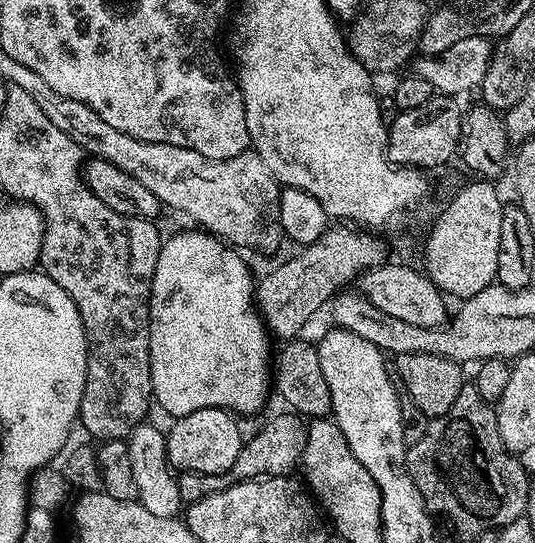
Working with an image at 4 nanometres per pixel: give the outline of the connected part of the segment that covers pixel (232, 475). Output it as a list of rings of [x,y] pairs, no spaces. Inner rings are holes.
[[[282,411],[282,416],[268,417],[262,430],[255,438],[244,441],[239,458],[235,458],[235,466],[223,474],[199,474],[198,472],[182,472],[177,476],[177,485],[182,501],[186,505],[199,502],[213,492],[230,488],[241,480],[256,480],[259,476],[289,476],[292,468],[300,465],[301,455],[307,443],[307,424],[302,417],[292,411]]]

